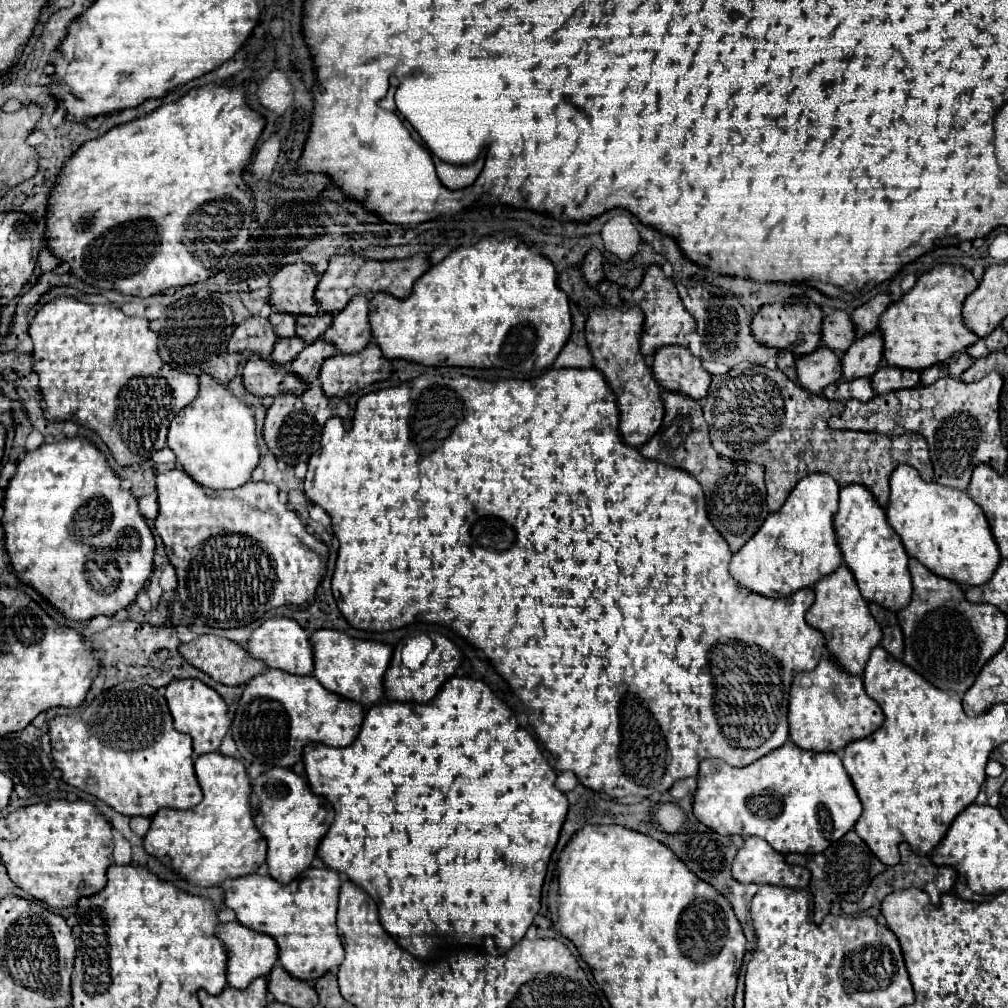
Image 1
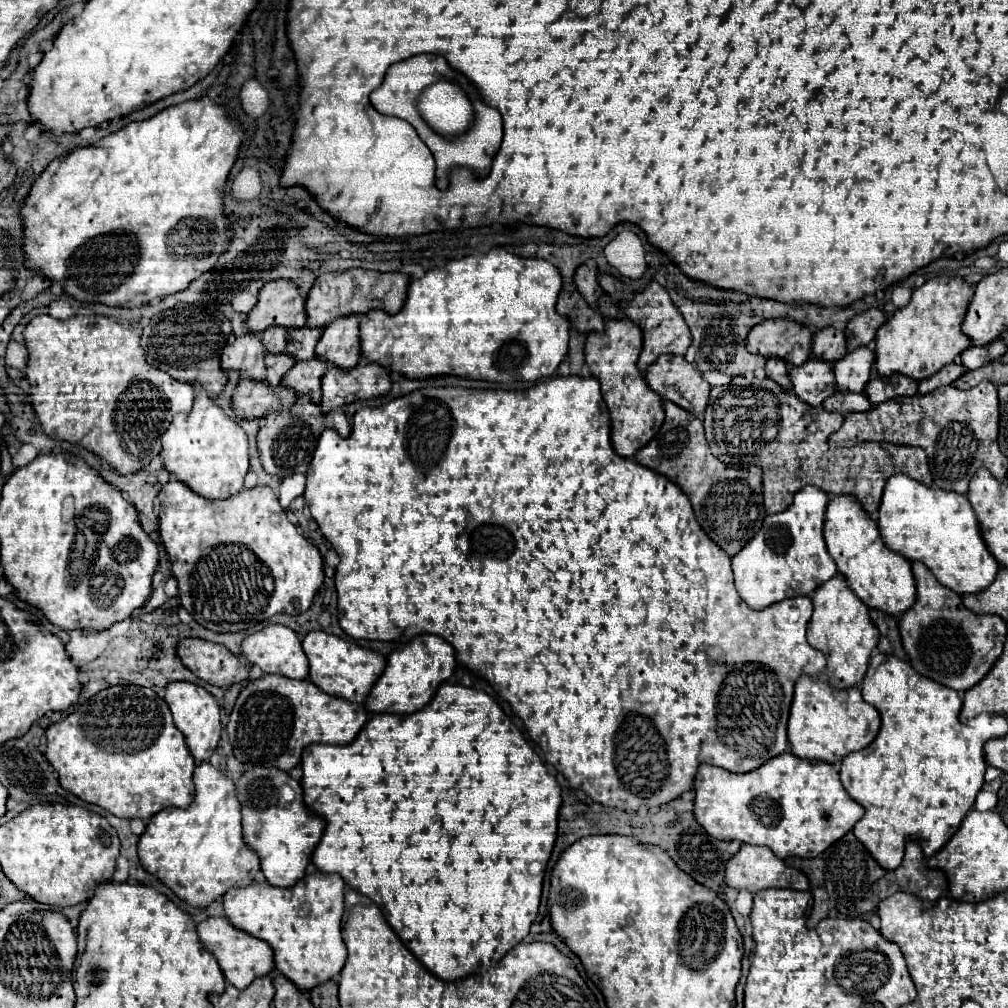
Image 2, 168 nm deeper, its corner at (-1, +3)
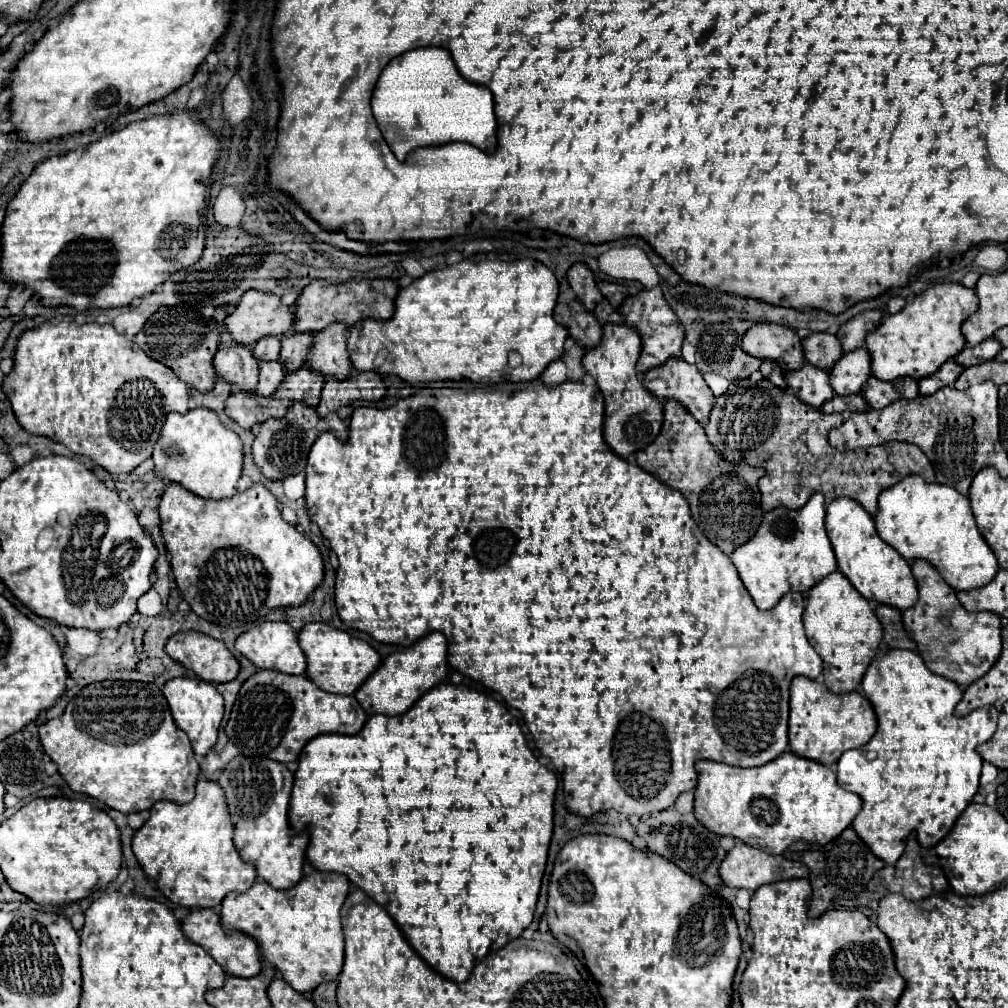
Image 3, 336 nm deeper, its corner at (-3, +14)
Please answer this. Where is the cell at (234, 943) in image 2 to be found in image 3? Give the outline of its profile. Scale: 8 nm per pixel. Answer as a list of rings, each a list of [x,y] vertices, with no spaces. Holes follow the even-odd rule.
[[[196,908],[192,910],[184,920],[182,920],[182,930],[188,938],[192,938],[192,942],[200,944],[212,958],[216,958],[216,962],[224,968],[226,974],[232,976],[240,976],[240,978],[252,978],[262,970],[262,956],[260,956],[260,948],[258,942],[254,938],[250,938],[248,934],[242,934],[238,930],[234,932],[226,932],[222,928],[220,916],[212,910],[212,908]]]

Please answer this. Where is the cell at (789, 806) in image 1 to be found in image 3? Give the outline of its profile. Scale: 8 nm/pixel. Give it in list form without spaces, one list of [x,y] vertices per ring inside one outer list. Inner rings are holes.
[[[786,750],[758,768],[736,768],[714,760],[698,760],[694,814],[718,836],[732,836],[770,854],[784,850],[816,850],[848,828],[862,810],[858,794],[838,786],[830,766]]]

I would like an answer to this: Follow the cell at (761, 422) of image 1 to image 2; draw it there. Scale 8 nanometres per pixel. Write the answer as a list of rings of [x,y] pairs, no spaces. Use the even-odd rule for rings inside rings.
[[[770,381],[714,387],[704,411],[706,439],[716,459],[726,465],[748,463],[762,467],[762,493],[768,515],[788,509],[792,497],[806,485],[814,485],[828,495],[856,497],[870,517],[878,511],[884,483],[892,475],[904,473],[926,487],[932,485],[928,459],[922,449],[884,443],[860,443],[852,449],[834,449],[828,445],[828,437],[840,427],[840,413],[828,413],[822,407],[810,409],[810,405],[798,401],[794,393],[786,393]]]

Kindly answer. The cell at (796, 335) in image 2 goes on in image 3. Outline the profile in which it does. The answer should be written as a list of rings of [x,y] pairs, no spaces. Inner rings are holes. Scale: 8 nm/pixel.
[[[772,322],[750,326],[744,334],[742,348],[750,356],[778,362],[784,370],[798,370],[804,364],[802,338],[796,330],[788,330],[786,326],[776,326]]]

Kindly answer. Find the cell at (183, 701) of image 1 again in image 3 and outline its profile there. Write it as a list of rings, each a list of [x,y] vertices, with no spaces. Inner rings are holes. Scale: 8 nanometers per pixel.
[[[180,676],[180,678],[168,680],[164,684],[162,692],[164,692],[164,696],[166,696],[168,704],[170,704],[176,726],[180,726],[188,734],[192,750],[196,754],[202,754],[202,756],[208,754],[208,750],[218,740],[218,728],[220,728],[220,722],[222,722],[222,716],[224,716],[224,700],[218,694],[218,690],[210,682],[204,682],[200,678],[184,678],[184,676]]]

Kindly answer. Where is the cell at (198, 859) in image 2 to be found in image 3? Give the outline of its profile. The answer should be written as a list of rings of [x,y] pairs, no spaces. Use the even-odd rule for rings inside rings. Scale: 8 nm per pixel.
[[[198,778],[196,796],[192,802],[176,804],[160,800],[152,806],[150,814],[152,820],[148,818],[144,826],[136,832],[136,838],[132,840],[132,850],[142,870],[158,882],[162,894],[172,902],[186,908],[214,908],[228,892],[246,892],[256,882],[256,868],[252,866],[252,862],[240,858],[240,852],[232,842],[234,826],[228,814],[228,802],[224,798],[224,790],[220,790],[220,784],[216,780]]]

